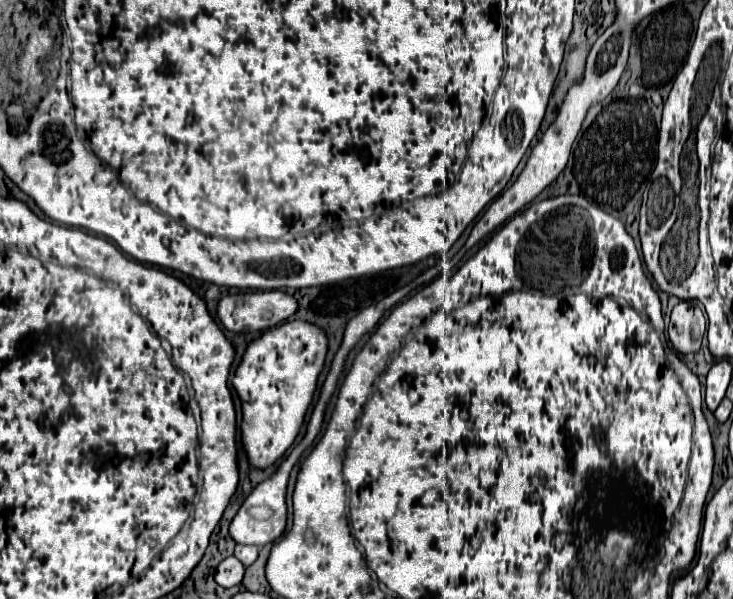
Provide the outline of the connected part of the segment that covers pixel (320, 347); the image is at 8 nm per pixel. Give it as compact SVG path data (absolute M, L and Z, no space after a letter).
M288 320L250 342L232 384L242 402L242 442L256 468L274 464L296 440L312 402L318 374L324 368L326 334L308 322Z

